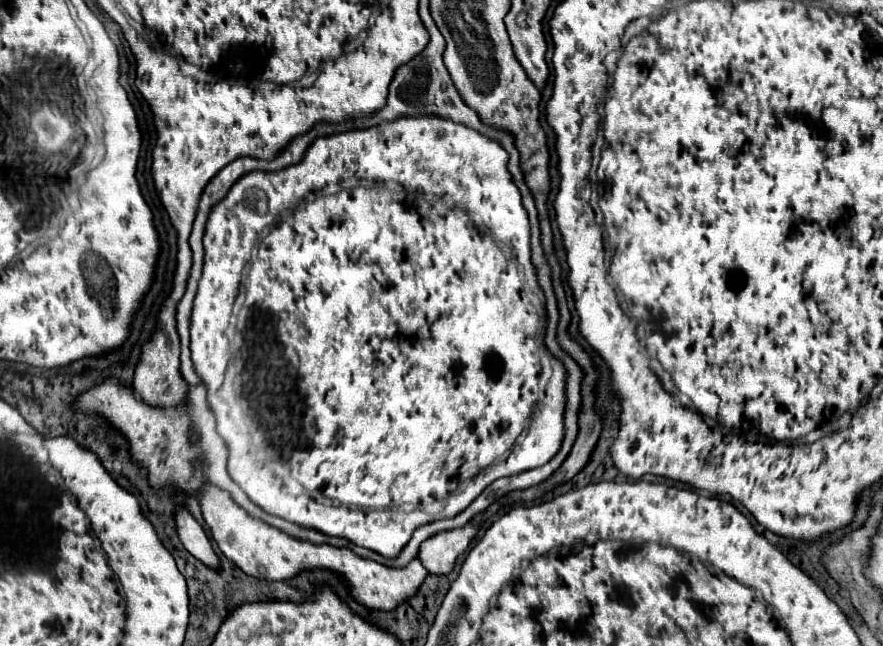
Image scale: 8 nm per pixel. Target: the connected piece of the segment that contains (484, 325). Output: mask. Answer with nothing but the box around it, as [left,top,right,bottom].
[189,115,567,559]

